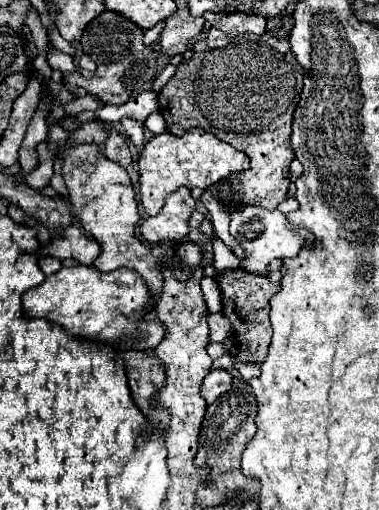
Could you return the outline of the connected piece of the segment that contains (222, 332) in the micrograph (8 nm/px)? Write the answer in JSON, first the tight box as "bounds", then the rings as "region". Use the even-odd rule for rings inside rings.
{"bounds":[207,312,231,342],"region":[[[223,312],[209,314],[207,324],[209,324],[209,340],[211,342],[223,342],[225,338],[231,336],[231,326],[227,322],[227,316],[223,316]]]}

